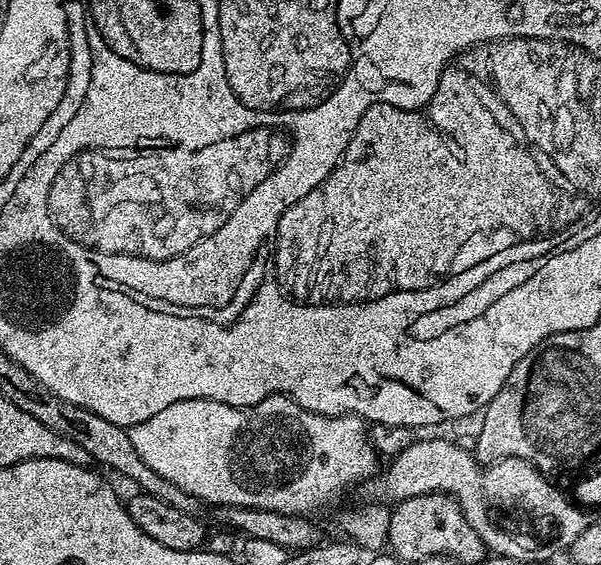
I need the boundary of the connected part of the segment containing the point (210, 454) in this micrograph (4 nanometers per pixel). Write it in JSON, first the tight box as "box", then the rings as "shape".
{"box":[128,395,379,515],"shape":[[[274,395],[263,399],[257,405],[248,405],[240,409],[231,407],[227,403],[218,401],[208,401],[207,399],[183,399],[179,403],[171,403],[171,407],[163,407],[159,415],[151,415],[138,425],[128,426],[131,444],[138,452],[143,463],[151,467],[156,475],[161,475],[163,479],[177,484],[183,491],[197,496],[206,506],[220,507],[223,505],[234,505],[235,507],[249,507],[251,509],[262,509],[263,511],[273,511],[275,513],[295,513],[298,515],[308,514],[308,509],[313,509],[316,505],[325,505],[336,493],[344,491],[348,485],[353,485],[356,481],[368,482],[370,478],[378,472],[379,454],[373,447],[369,439],[369,429],[366,422],[356,415],[342,415],[340,417],[324,417],[318,413],[307,411],[299,403],[295,403],[287,395]]]}

